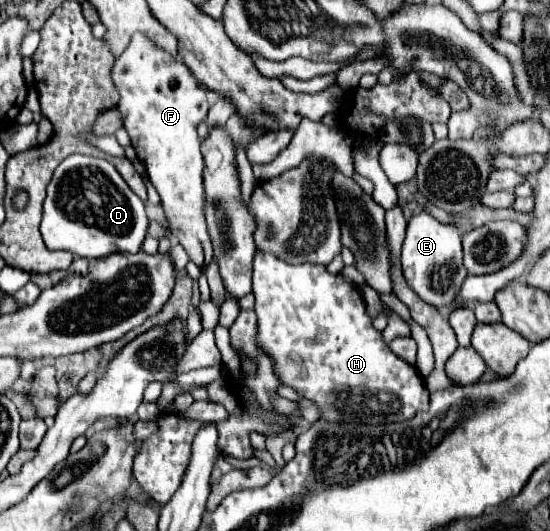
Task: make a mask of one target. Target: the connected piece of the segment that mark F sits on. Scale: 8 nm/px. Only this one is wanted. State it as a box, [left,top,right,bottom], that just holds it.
[114,34,212,270]

